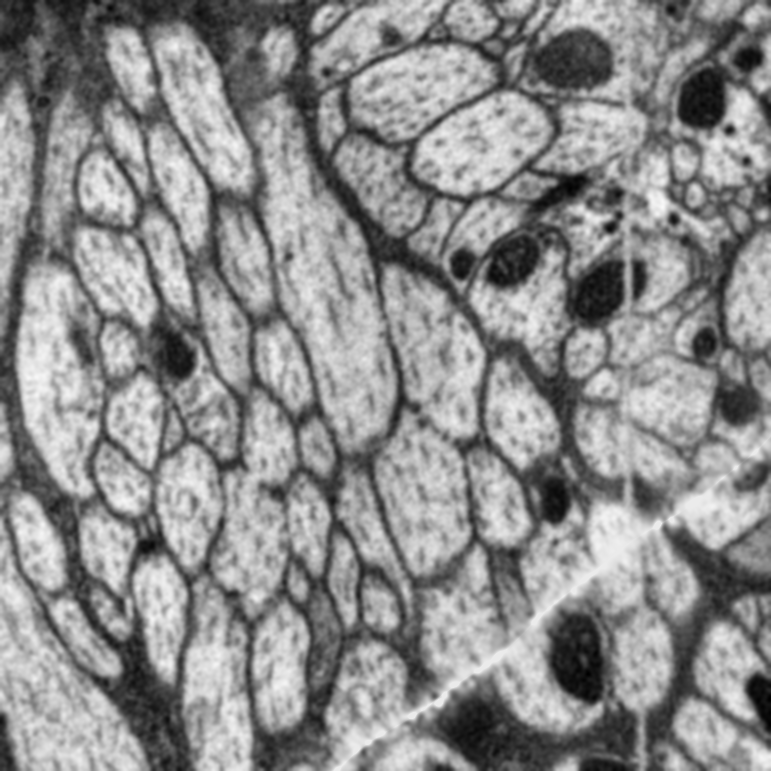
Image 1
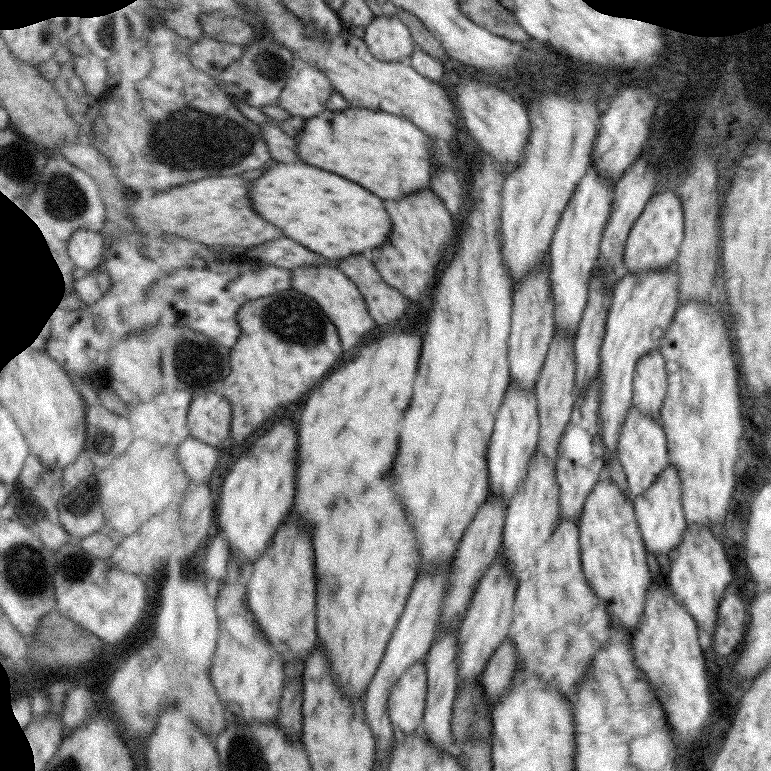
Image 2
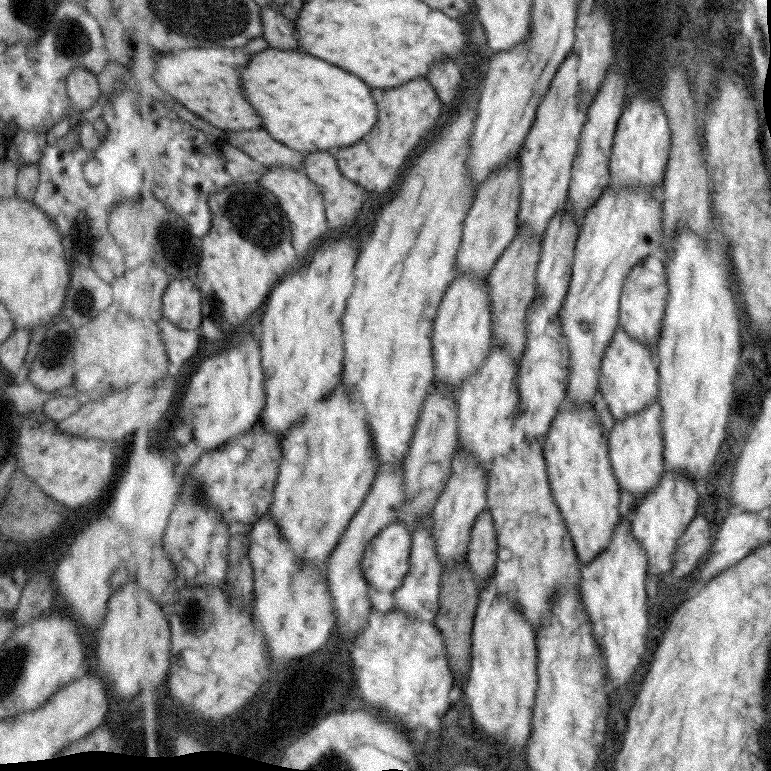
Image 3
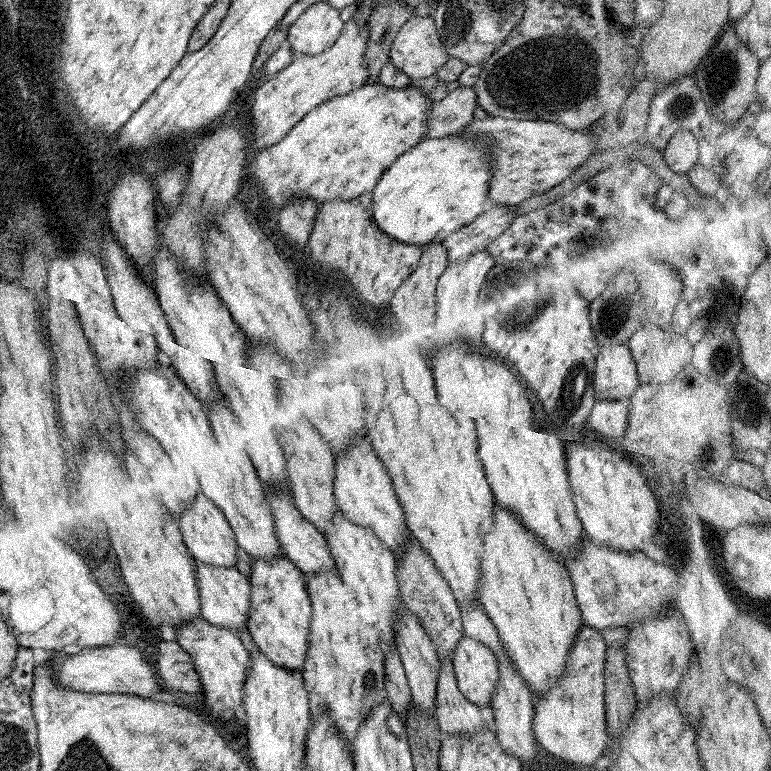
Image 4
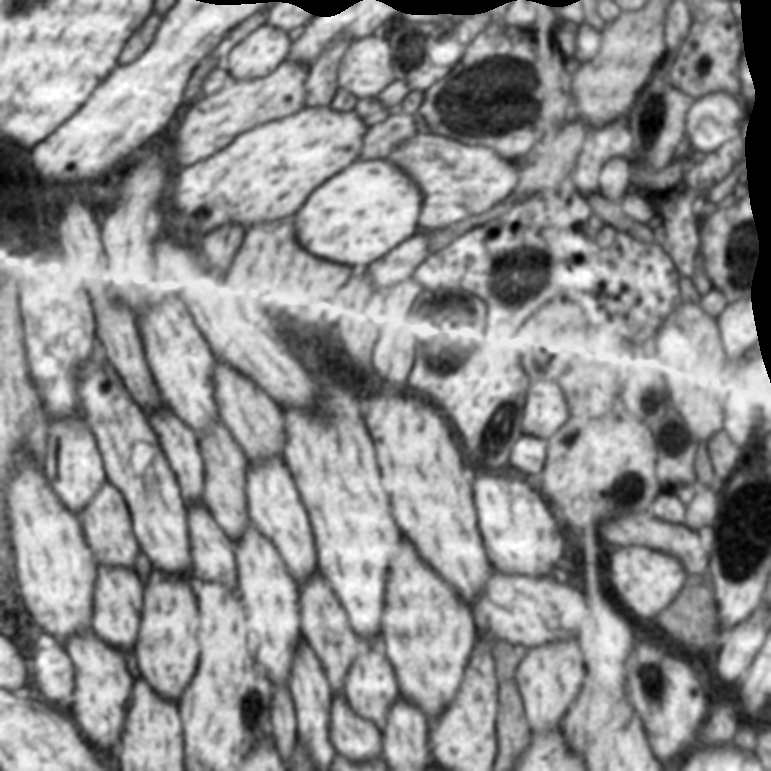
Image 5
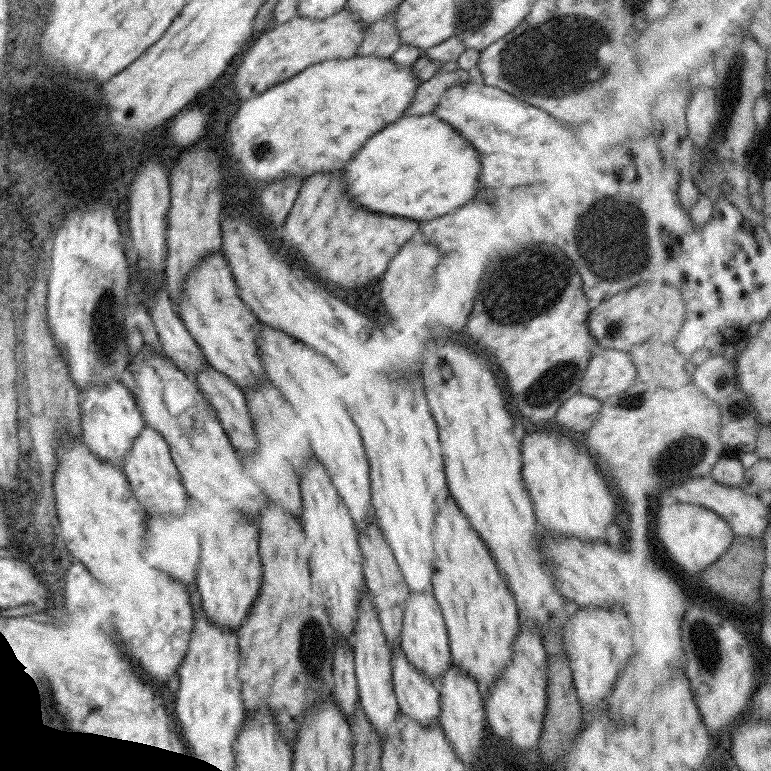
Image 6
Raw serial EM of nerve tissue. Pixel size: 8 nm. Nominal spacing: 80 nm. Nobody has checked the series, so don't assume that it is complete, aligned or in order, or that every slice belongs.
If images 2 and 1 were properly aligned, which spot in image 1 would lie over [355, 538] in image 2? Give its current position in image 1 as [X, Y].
[436, 478]

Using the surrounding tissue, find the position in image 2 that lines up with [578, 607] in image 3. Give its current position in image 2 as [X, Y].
[627, 696]

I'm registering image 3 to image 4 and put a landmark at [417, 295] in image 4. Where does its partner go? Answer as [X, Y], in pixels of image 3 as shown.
[343, 201]

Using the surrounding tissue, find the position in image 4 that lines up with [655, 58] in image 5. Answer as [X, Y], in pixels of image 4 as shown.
[719, 24]

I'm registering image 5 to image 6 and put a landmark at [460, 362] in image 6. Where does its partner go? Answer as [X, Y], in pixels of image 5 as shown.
[408, 427]

